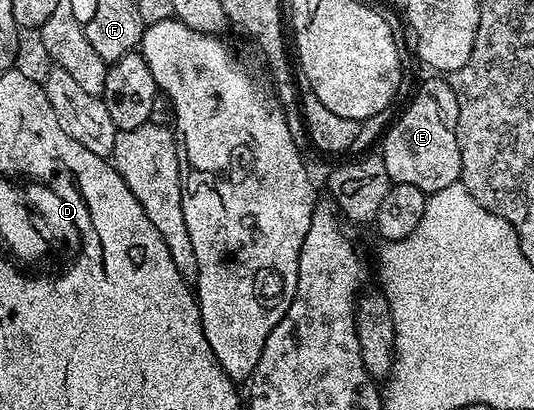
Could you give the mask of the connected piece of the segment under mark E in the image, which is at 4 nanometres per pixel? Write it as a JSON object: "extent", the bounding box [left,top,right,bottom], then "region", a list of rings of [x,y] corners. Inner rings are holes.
{"extent":[382,77,460,193],"region":[[[432,77],[424,84],[415,88],[410,102],[405,106],[401,115],[395,116],[394,122],[384,132],[382,144],[382,158],[386,165],[386,173],[393,183],[405,183],[415,185],[426,193],[446,189],[446,185],[454,185],[460,182],[460,150],[458,149],[458,137],[456,136],[456,122],[458,121],[458,101],[454,97],[454,89],[451,82],[444,77]]]}

